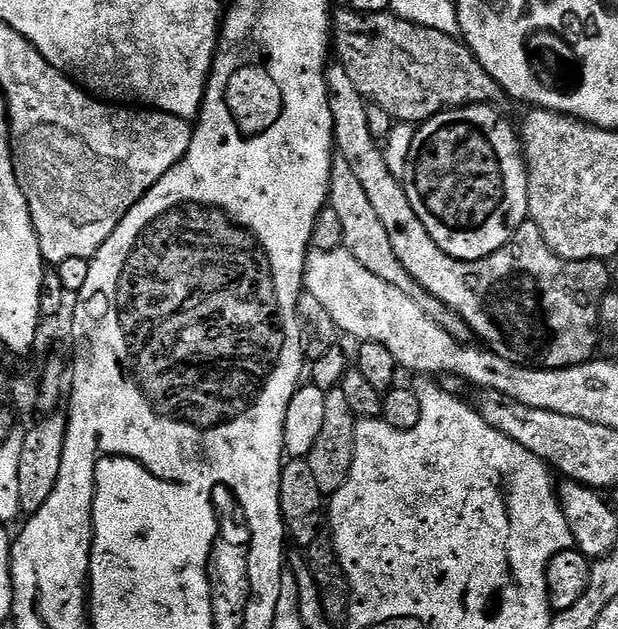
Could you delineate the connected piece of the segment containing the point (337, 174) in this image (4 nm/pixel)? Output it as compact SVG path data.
M339 155L332 158L328 200L330 208L338 214L338 220L342 222L343 248L347 249L350 255L354 255L354 259L358 259L358 263L362 263L362 267L366 267L366 271L378 275L378 279L390 283L390 287L398 287L398 291L402 291L410 299L414 299L414 303L418 303L418 307L425 309L450 336L457 339L469 336L468 324L457 313L453 313L447 305L443 305L441 301L428 294L409 275L406 267L402 267L402 263L398 263L398 255L394 255L394 247L390 247L390 235L386 235L386 227L382 223L378 211L374 211L374 206L366 196L366 190L362 188L358 175L354 175L354 171L350 171L350 163L346 163L346 159Z

